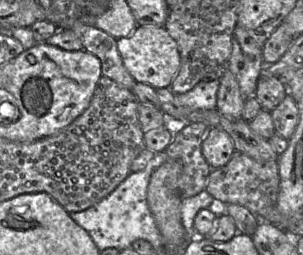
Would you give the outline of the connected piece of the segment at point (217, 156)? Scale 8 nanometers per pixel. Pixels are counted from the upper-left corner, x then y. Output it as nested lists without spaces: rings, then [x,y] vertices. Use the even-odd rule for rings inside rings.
[[[210,128],[202,141],[202,155],[212,169],[225,166],[235,148],[230,136],[221,128]]]

